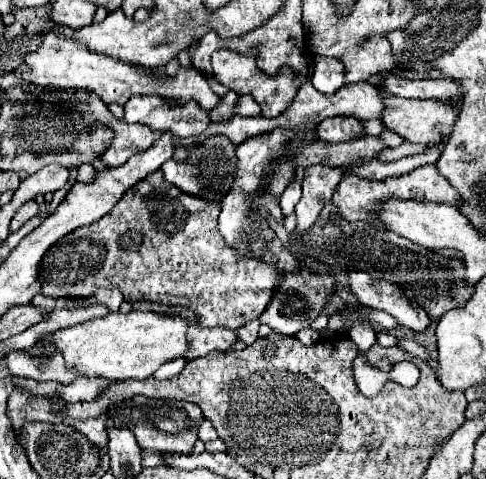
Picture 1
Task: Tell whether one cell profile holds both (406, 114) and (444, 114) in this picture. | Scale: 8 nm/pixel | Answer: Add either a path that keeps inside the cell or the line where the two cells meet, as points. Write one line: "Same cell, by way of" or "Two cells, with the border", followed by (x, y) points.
Same cell, by way of (425, 114)

